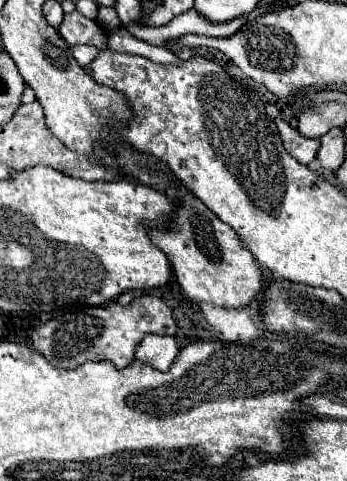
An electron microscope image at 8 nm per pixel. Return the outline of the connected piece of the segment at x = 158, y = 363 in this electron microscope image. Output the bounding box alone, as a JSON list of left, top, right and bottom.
[136,335,178,371]

